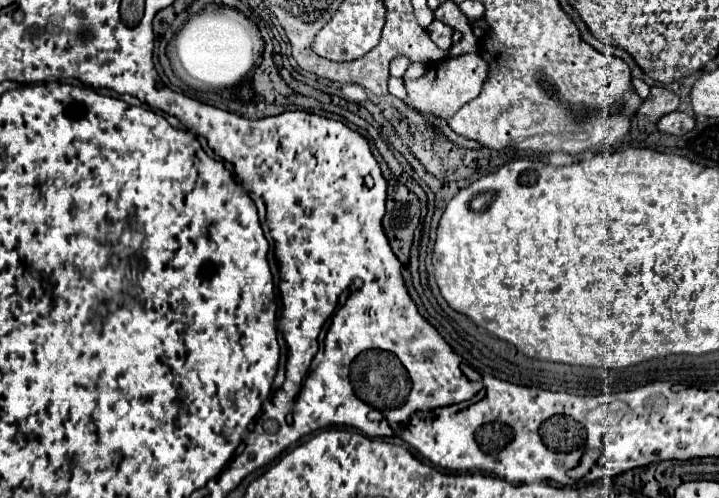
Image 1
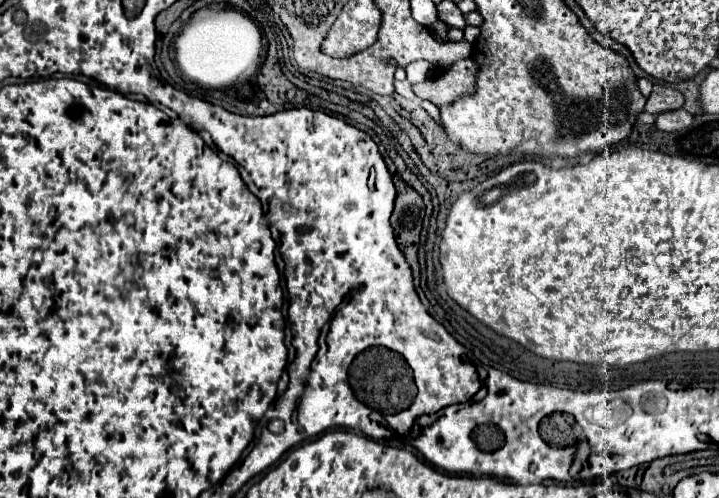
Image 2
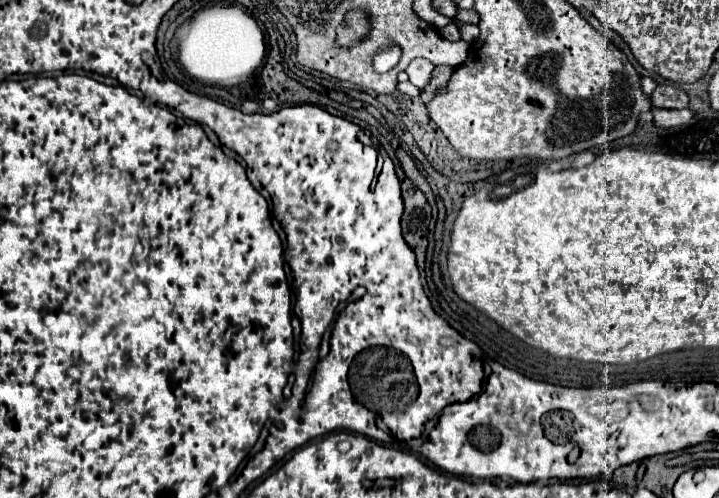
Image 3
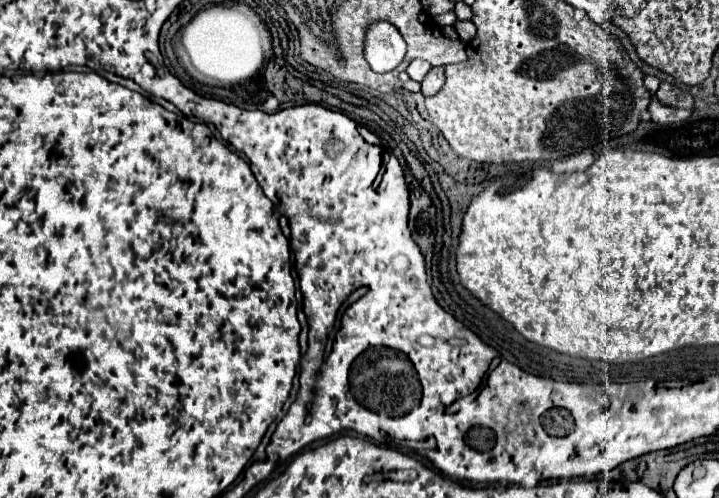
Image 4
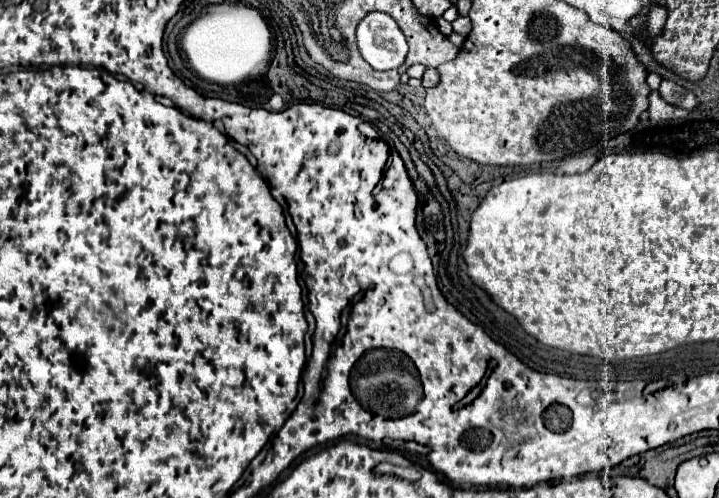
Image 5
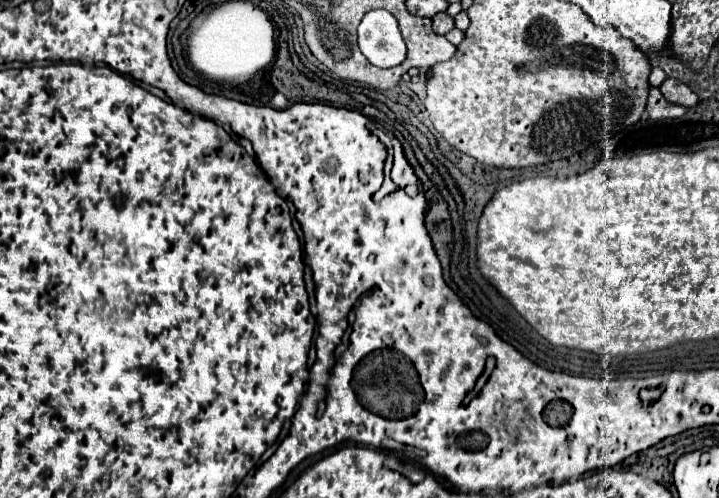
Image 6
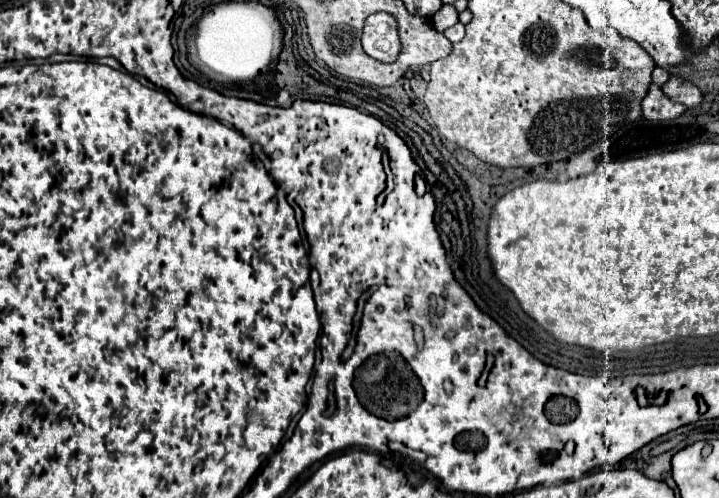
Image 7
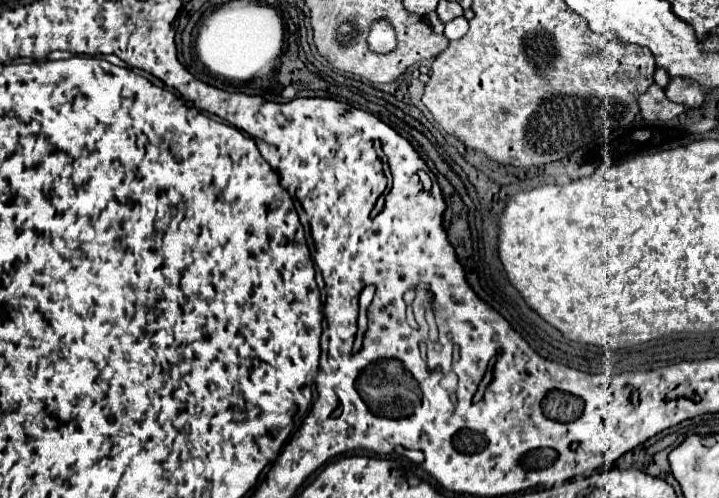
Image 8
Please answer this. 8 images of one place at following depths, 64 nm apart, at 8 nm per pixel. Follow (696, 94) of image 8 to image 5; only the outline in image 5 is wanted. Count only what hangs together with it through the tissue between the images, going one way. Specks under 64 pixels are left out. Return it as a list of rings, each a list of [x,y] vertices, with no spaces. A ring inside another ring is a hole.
[[[662,80],[660,88],[658,88],[658,94],[664,98],[664,102],[672,104],[672,106],[678,106],[678,108],[686,108],[686,110],[694,110],[698,106],[696,102],[696,96],[692,92],[688,92],[686,88],[678,86],[676,82],[672,80]]]

